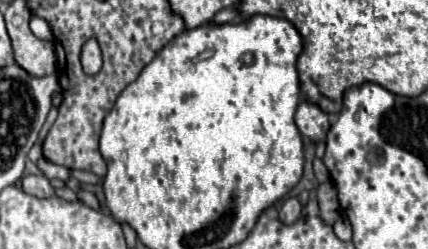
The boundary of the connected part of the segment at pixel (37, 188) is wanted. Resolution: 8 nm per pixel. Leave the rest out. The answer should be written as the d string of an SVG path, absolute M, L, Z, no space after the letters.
M24 176L22 178L22 190L36 198L50 198L54 196L54 188L50 186L46 176Z

